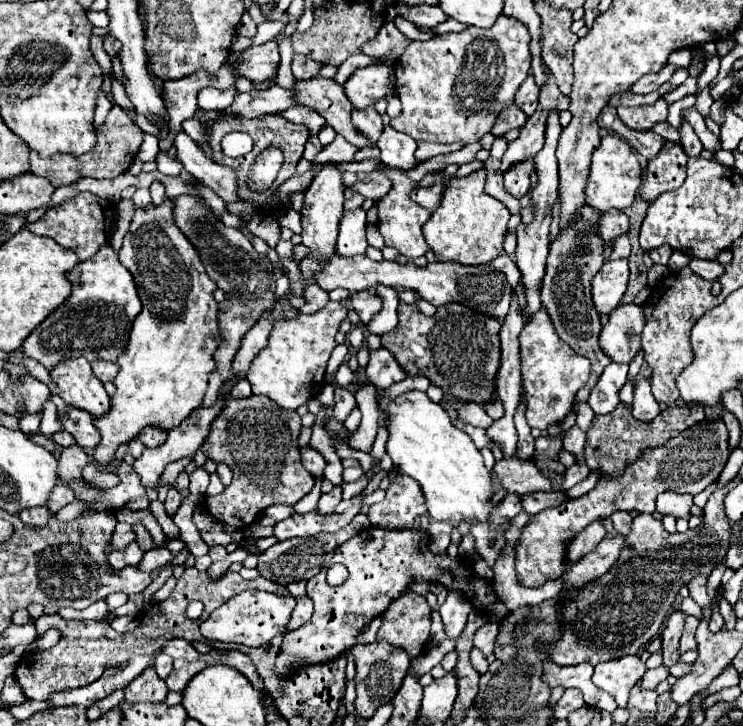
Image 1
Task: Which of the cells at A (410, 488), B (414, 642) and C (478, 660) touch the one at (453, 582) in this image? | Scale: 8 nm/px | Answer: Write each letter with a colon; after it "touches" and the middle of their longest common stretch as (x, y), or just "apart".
A: touches (391, 529)
B: touches (394, 599)
C: apart

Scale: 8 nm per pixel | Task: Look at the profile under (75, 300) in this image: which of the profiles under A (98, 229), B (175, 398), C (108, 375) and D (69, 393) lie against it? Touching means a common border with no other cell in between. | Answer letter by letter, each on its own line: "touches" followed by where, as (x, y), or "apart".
A: touches (92, 257)
B: touches (140, 309)
C: touches (104, 360)
D: touches (70, 359)

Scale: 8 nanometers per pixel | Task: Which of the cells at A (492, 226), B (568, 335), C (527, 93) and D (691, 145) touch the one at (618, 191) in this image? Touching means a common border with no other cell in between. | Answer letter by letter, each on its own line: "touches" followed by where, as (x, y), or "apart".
A: apart
B: touches (594, 207)
C: apart
D: apart

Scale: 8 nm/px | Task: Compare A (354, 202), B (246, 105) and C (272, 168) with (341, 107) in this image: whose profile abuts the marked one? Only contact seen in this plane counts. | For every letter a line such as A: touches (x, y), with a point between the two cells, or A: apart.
A: apart
B: touches (295, 96)
C: apart

